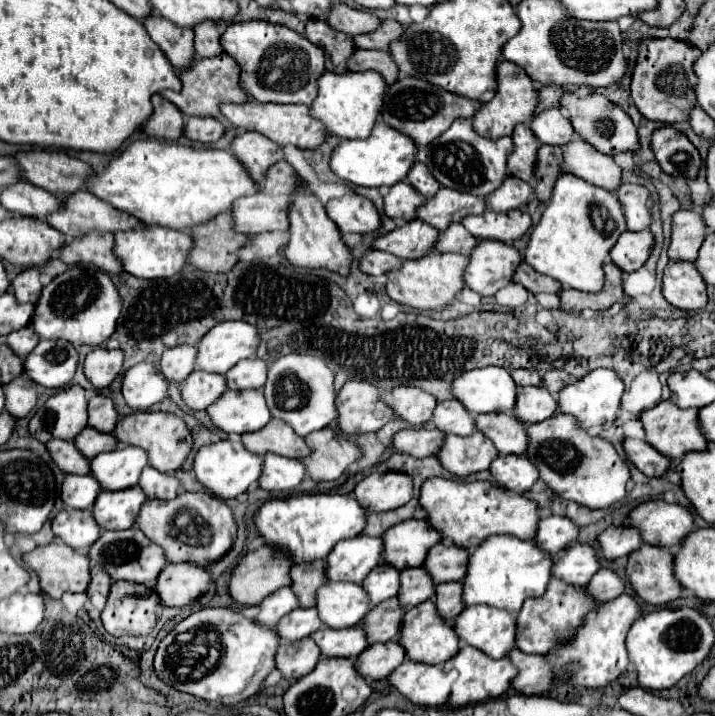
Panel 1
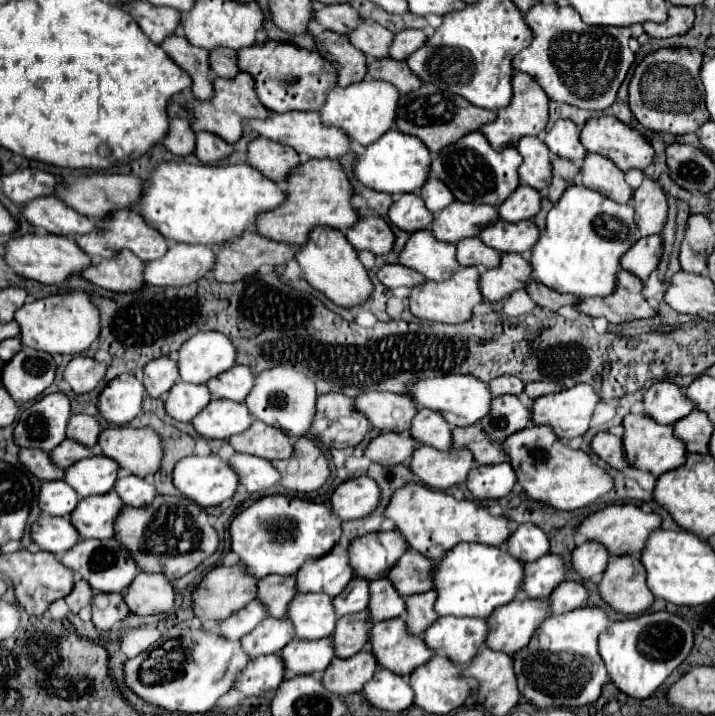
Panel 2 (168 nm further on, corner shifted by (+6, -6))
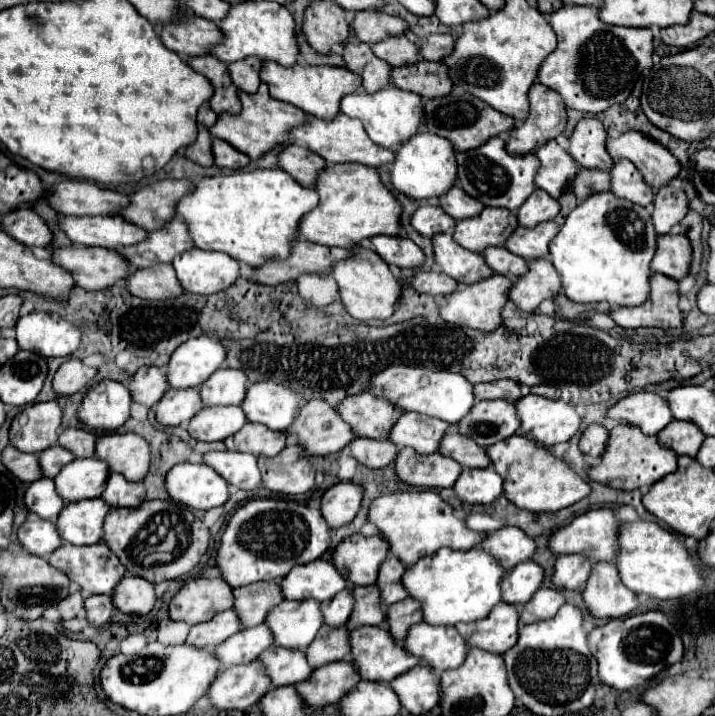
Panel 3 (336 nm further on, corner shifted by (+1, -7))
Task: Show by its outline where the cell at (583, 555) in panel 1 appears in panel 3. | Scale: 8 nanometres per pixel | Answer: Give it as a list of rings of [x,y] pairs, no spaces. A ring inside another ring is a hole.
[[[524,561],[506,573],[502,581],[502,601],[514,605],[526,605],[544,581],[542,565],[534,561]]]

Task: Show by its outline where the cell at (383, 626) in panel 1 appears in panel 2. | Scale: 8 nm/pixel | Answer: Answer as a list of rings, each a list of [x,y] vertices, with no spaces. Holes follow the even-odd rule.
[[[357,612],[351,616],[343,616],[337,620],[335,630],[331,634],[333,650],[337,658],[349,658],[367,644],[367,636],[371,632],[371,622],[367,620],[367,612]]]

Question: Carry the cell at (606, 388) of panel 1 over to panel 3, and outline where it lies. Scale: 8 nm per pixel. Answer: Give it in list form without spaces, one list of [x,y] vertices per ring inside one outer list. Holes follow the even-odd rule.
[[[532,393],[516,401],[516,411],[522,421],[522,429],[528,431],[538,443],[548,447],[570,441],[582,423],[574,403],[538,397]]]

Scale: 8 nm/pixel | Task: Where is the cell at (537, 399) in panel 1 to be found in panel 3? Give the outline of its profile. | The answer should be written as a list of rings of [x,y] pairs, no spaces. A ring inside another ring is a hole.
[[[476,401],[472,411],[458,423],[460,433],[472,437],[478,445],[490,447],[512,437],[520,427],[516,405],[512,401]]]

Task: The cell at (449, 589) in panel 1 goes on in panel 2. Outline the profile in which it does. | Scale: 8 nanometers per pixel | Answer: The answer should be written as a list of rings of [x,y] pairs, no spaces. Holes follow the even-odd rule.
[[[433,590],[405,598],[405,612],[407,612],[405,624],[411,636],[421,636],[425,628],[439,618],[433,610],[433,602],[435,602]]]

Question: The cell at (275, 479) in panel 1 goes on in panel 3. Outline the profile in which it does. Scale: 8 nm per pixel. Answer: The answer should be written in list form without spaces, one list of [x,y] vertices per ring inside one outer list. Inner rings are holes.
[[[206,453],[202,459],[206,465],[216,469],[230,485],[250,491],[262,485],[262,473],[258,467],[258,457],[250,453]]]

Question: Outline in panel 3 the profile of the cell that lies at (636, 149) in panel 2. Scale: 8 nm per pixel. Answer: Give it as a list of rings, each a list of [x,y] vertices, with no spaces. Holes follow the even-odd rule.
[[[622,133],[620,137],[606,139],[606,149],[612,159],[628,159],[642,173],[644,181],[658,189],[674,179],[680,171],[678,159],[660,143],[644,137],[644,133]]]

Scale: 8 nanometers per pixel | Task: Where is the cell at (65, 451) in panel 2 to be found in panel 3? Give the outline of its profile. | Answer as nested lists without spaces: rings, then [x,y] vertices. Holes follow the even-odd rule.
[[[54,445],[52,449],[46,449],[44,453],[40,453],[40,465],[44,471],[44,477],[54,479],[58,475],[58,471],[68,465],[74,459],[74,455],[70,451],[66,451],[60,445]]]

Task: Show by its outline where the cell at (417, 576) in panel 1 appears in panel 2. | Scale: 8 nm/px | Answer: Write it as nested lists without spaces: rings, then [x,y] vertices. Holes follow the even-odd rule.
[[[379,578],[369,582],[369,604],[367,612],[371,622],[397,618],[403,614],[403,598],[395,592],[391,580]]]

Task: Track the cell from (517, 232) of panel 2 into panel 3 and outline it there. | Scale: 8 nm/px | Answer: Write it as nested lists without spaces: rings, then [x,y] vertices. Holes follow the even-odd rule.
[[[554,221],[540,223],[532,229],[518,225],[512,237],[508,237],[508,241],[504,243],[504,247],[522,259],[538,259],[548,255],[548,243],[554,239],[558,231],[560,227]]]

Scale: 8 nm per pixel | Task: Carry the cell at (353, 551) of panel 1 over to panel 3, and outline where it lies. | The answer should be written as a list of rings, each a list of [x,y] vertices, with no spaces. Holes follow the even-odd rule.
[[[312,561],[308,565],[296,565],[284,581],[280,581],[280,589],[286,599],[318,599],[328,601],[336,593],[340,593],[346,585],[346,579],[336,569],[332,561]]]

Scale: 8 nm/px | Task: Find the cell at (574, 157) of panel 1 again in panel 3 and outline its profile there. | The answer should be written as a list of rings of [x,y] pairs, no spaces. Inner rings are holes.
[[[626,159],[614,161],[610,169],[612,181],[610,181],[610,191],[616,197],[628,199],[632,203],[648,207],[650,201],[654,199],[654,189],[648,187],[640,175],[640,171]]]

